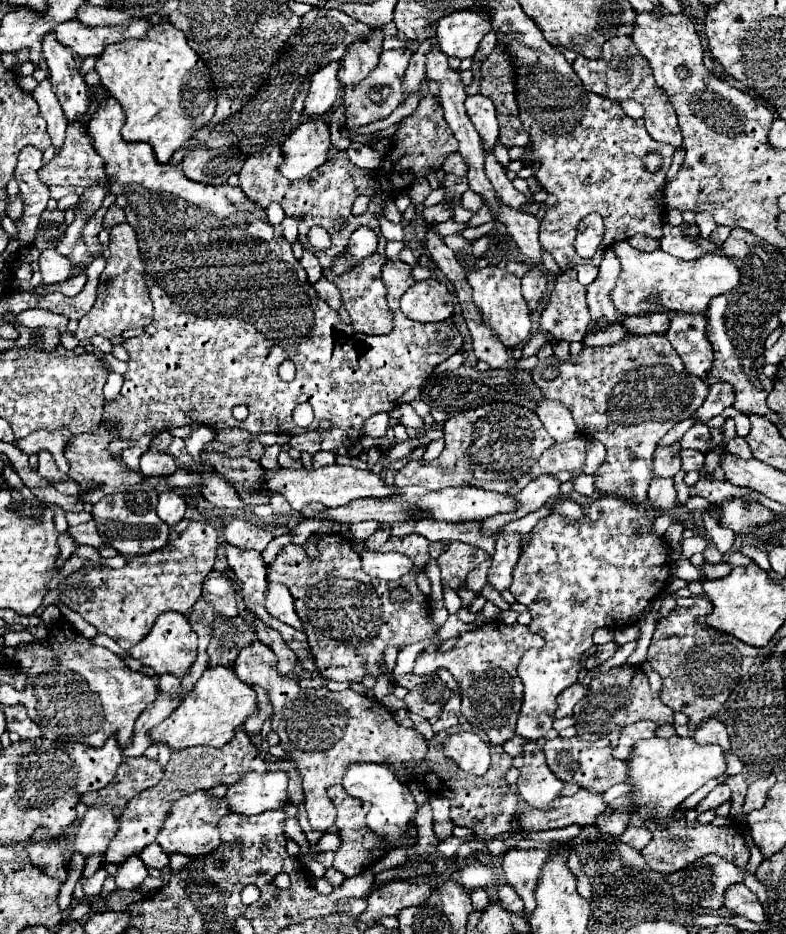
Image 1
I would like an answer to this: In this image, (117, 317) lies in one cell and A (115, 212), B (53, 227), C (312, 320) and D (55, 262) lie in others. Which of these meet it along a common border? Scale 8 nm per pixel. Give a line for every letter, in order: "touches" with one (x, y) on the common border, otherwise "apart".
A: touches (117, 223)
B: apart
C: touches (144, 273)
D: apart

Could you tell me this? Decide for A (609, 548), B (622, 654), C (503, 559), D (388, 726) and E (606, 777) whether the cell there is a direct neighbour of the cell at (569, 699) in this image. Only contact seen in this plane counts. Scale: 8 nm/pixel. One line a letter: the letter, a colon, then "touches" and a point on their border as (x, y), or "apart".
A: touches (560, 694)
B: apart
C: apart
D: apart
E: apart

